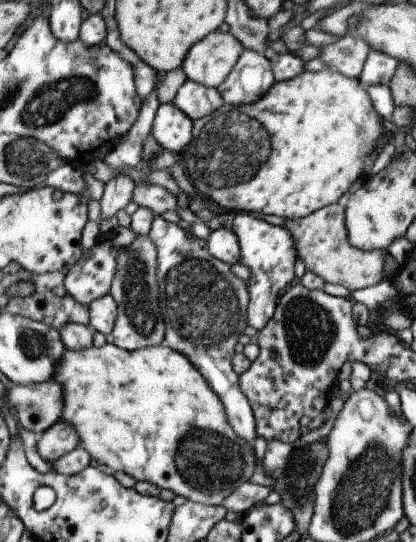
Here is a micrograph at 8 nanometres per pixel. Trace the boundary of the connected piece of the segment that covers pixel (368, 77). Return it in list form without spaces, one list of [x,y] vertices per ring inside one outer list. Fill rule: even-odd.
[[[369,49],[357,80],[363,87],[368,84],[387,85],[395,72],[398,60],[380,50]]]

